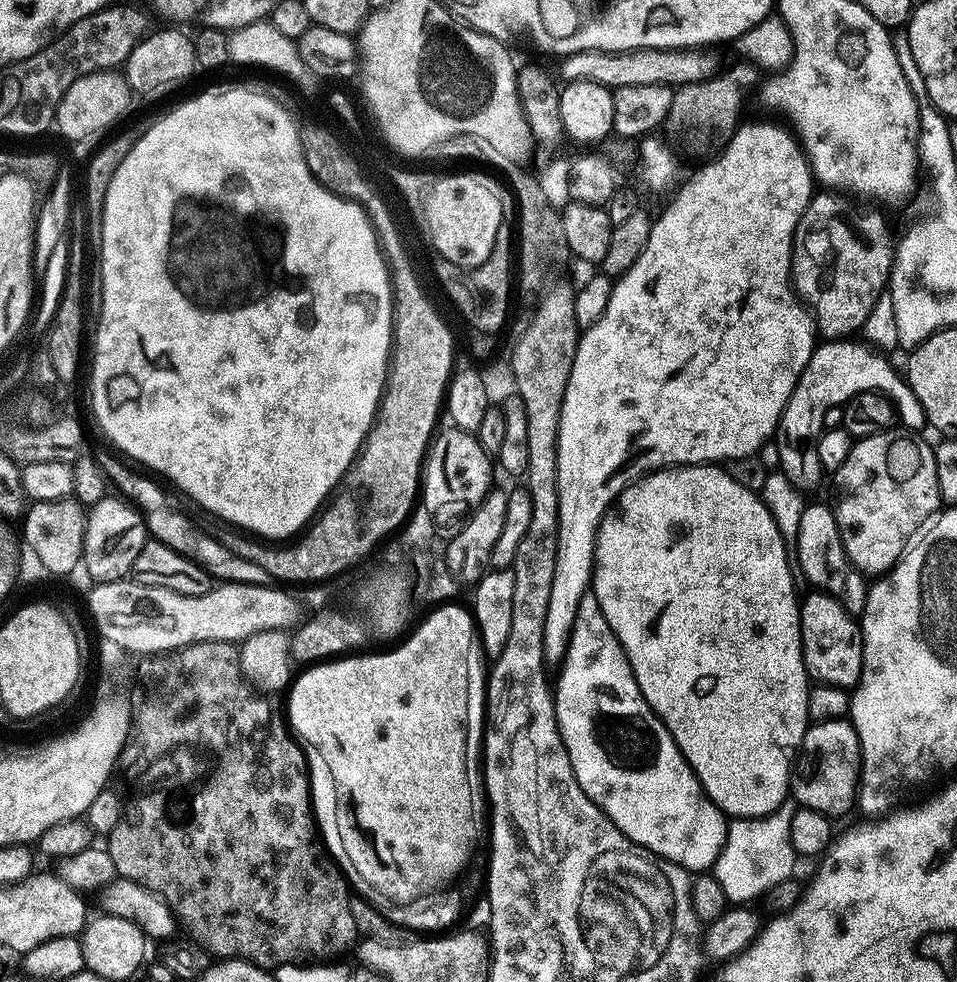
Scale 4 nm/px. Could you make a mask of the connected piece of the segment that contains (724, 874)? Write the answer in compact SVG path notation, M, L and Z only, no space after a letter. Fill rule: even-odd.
M781 810L756 820L733 819L724 852L715 862L714 875L728 900L733 905L744 906L752 902L748 900L758 899L763 892L776 890L784 880L793 879L796 863L794 816L791 811Z

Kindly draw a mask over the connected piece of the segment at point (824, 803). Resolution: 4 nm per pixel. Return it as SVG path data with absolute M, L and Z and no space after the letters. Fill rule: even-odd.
M824 718L821 724L813 723L809 727L804 739L803 751L808 752L808 761L804 764L804 785L800 788L801 801L799 803L803 807L812 808L829 818L846 815L855 804L858 804L856 787L861 787L862 784L862 751L856 729L852 727L847 719Z

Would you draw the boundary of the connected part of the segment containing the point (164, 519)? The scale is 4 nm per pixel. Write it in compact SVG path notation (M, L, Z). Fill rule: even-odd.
M164 506L146 514L145 524L149 535L164 545L170 546L178 554L182 554L190 561L194 561L204 572L215 581L221 583L254 584L270 586L271 576L252 562L246 562L240 555L234 554L225 544L215 536L210 536L200 530L188 517L180 512Z

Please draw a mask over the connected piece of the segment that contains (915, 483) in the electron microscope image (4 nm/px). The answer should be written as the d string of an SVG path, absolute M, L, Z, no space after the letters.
M916 438L896 440L888 448L884 464L875 465L866 484L843 498L834 511L852 566L865 577L883 577L883 572L891 573L901 563L908 539L941 507L936 453Z

